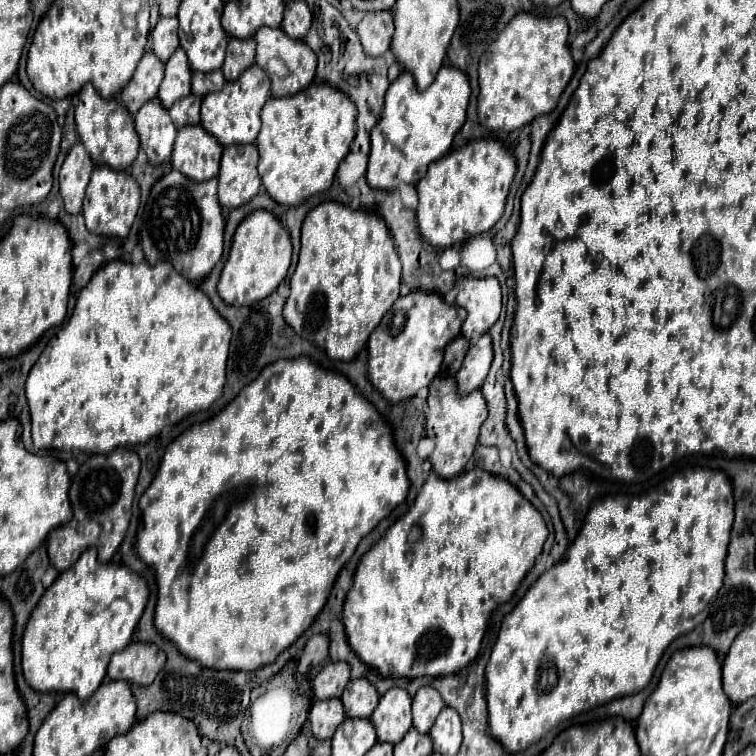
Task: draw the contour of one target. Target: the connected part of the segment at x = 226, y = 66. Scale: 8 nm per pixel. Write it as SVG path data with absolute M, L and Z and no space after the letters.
M231 37L225 63L221 67L225 79L235 81L235 77L239 77L239 73L243 73L243 69L251 67L253 63L255 63L255 41L251 37L249 39Z

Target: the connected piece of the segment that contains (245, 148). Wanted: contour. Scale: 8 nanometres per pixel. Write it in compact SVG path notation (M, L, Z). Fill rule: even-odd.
M229 145L223 149L217 193L221 207L235 209L259 193L257 159L259 153L255 145Z

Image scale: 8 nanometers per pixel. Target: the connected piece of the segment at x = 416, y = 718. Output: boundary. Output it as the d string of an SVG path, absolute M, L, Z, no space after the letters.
M421 687L417 691L417 695L413 697L413 727L419 733L427 733L431 729L431 725L435 723L435 717L439 715L439 711L445 707L443 699L439 697L439 691L433 687Z

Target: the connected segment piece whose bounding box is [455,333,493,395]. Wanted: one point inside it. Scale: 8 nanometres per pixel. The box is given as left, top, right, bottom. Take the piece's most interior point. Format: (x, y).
(475, 367)

